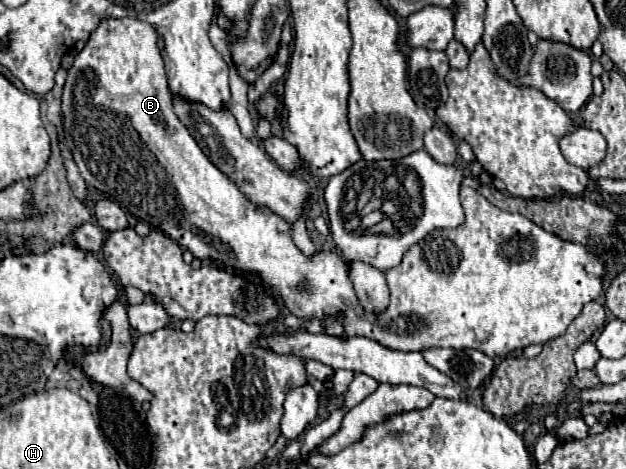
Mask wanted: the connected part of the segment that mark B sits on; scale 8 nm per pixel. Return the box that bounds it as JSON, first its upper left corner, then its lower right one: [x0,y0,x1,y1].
[61,18,603,358]

